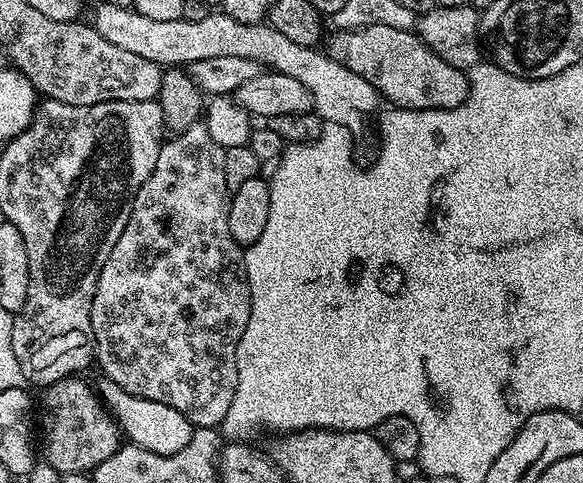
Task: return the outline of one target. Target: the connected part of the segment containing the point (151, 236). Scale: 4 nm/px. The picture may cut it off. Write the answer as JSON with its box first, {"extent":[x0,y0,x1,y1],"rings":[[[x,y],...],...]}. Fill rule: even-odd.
{"extent":[91,122,251,428],"rings":[[[198,122],[187,126],[187,130],[170,135],[168,139],[162,143],[159,150],[159,158],[155,162],[155,170],[147,178],[147,182],[143,182],[143,186],[139,190],[139,194],[133,200],[133,209],[129,215],[127,226],[123,226],[123,234],[119,234],[119,242],[115,242],[115,246],[111,250],[111,254],[107,258],[107,262],[103,266],[103,270],[99,274],[99,282],[97,289],[93,295],[91,302],[91,326],[93,327],[93,343],[95,345],[95,364],[101,367],[101,376],[104,379],[115,382],[123,390],[127,390],[136,396],[142,396],[148,400],[155,402],[163,402],[167,406],[171,406],[175,410],[179,410],[179,414],[183,414],[183,418],[187,418],[196,427],[199,428],[217,428],[223,422],[223,418],[227,414],[227,410],[231,410],[231,398],[235,398],[235,386],[237,385],[237,347],[241,341],[243,330],[249,321],[251,314],[251,294],[249,293],[249,279],[245,273],[245,262],[243,259],[243,248],[235,242],[235,238],[231,238],[231,230],[229,229],[229,198],[231,189],[227,186],[227,178],[223,174],[223,158],[225,157],[225,149],[220,148],[215,142],[215,138],[209,136],[207,126],[203,122]]]}

